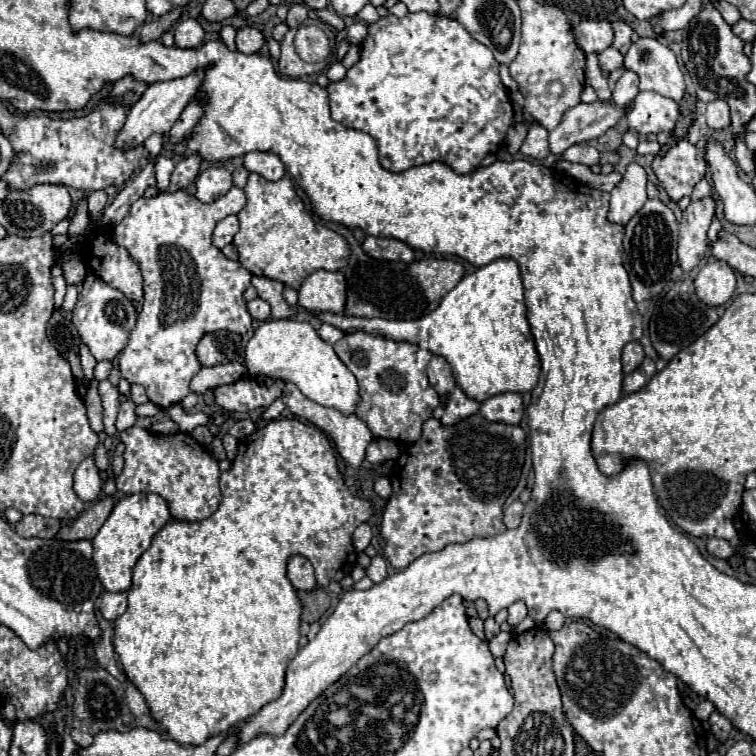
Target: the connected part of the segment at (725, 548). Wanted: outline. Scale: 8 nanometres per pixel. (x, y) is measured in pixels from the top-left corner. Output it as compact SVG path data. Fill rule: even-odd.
M716 537L708 539L708 543L706 543L706 551L708 551L710 555L718 557L718 559L728 559L728 557L734 553L734 549L732 549L732 545L730 545L728 541L724 541L724 539L716 539Z

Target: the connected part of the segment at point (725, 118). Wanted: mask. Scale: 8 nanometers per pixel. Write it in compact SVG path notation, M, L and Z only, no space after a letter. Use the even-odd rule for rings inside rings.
M722 99L710 101L706 103L706 125L710 129L728 129L730 127L730 111L728 111L728 103Z

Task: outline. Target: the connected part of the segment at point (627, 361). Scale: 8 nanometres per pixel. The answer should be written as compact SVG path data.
M638 341L634 343L628 343L624 349L622 349L622 369L624 369L624 375L632 373L636 367L640 367L644 359L644 351L642 351L642 345Z

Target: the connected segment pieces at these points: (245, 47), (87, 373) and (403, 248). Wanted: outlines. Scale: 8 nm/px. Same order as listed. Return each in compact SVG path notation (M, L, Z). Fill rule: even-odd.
M242 27L238 29L235 42L237 50L244 54L258 53L264 45L264 35L256 27Z
M80 343L80 359L82 359L82 369L84 369L84 377L86 381L92 379L92 371L94 371L94 365L96 365L96 359L92 357L92 353L88 351L88 347L84 343Z
M366 235L366 239L362 241L362 249L366 255L378 261L404 261L404 263L414 261L414 249L398 239Z

